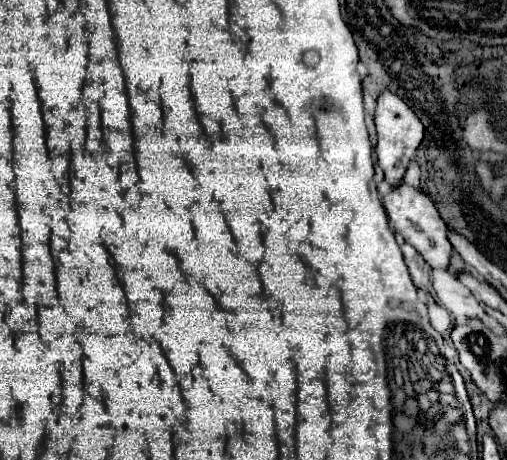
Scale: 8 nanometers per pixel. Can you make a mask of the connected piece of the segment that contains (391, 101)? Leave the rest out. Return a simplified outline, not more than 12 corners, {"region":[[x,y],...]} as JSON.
{"region":[[382,91],[374,123],[378,165],[398,187],[424,137],[422,121]]}

